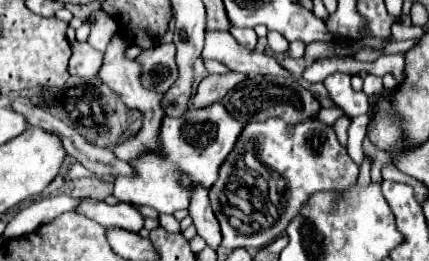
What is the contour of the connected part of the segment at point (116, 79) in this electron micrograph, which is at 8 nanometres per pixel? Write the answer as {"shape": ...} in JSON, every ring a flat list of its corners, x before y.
{"shape":[[114,33,108,47,106,47,106,55,104,55,104,65,100,67,100,73,98,77,112,85,112,89,116,89,116,93,120,97,124,97,124,103,130,107,130,109,138,109,144,113,144,123,142,123,142,129,138,131,138,135,130,141,124,141,120,145,116,145,112,151,114,151,114,157,118,159,132,159,132,157,138,157,140,153,144,151,152,151,152,149,158,149,160,147,160,141,158,141,158,129,160,129,160,121,164,117,164,112,160,101,162,101,162,93,156,93,156,91,150,91,142,85,142,65,136,61,136,59,128,59,124,53,126,53,126,39,120,35,120,33]]}

